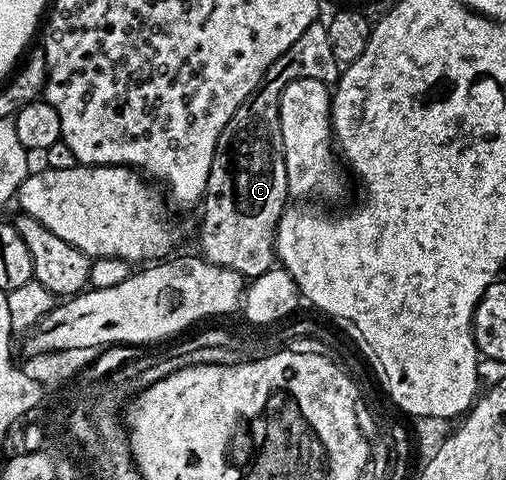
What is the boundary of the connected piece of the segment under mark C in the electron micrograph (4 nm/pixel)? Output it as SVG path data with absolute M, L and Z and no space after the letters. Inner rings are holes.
M320 21L311 23L306 25L306 29L302 29L302 37L298 37L298 41L294 41L294 45L286 49L286 53L282 53L268 66L266 73L260 78L260 84L248 94L246 101L242 101L242 105L234 109L234 117L226 121L226 129L222 129L218 137L218 145L214 149L210 165L210 177L202 200L204 216L200 219L199 254L207 263L236 271L248 281L272 270L277 262L276 226L290 203L288 174L284 164L284 142L280 132L282 89L286 89L290 81L299 79L317 79L332 85L340 78L341 70L342 65L330 50L330 33L327 26Z

